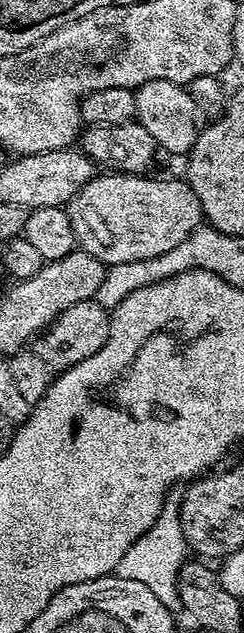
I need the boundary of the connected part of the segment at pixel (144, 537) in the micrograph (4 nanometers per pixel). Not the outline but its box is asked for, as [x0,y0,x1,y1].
[114,490,189,611]

